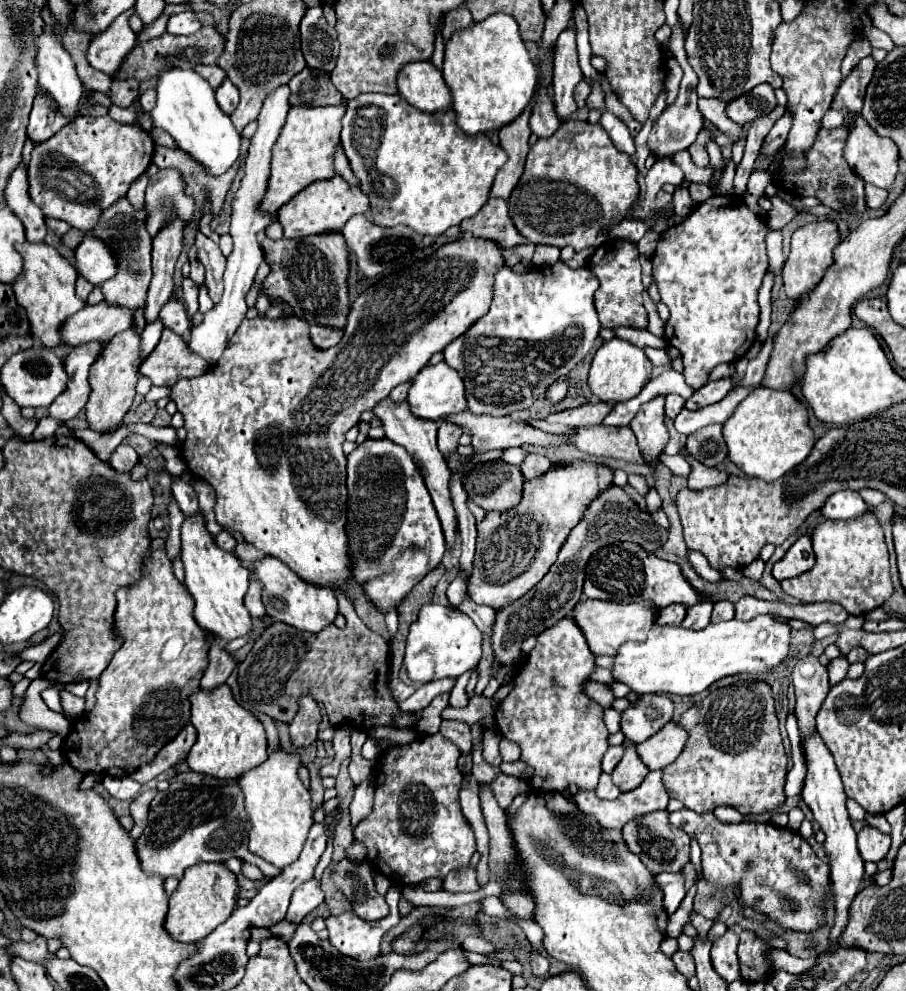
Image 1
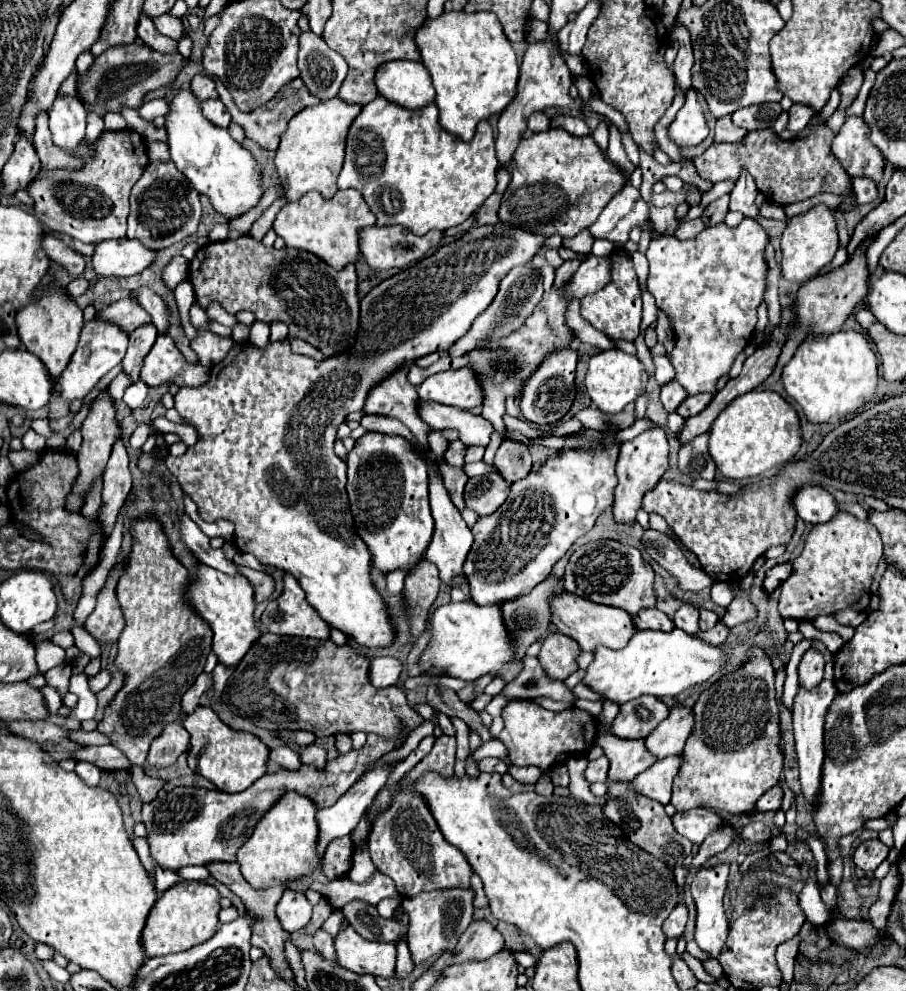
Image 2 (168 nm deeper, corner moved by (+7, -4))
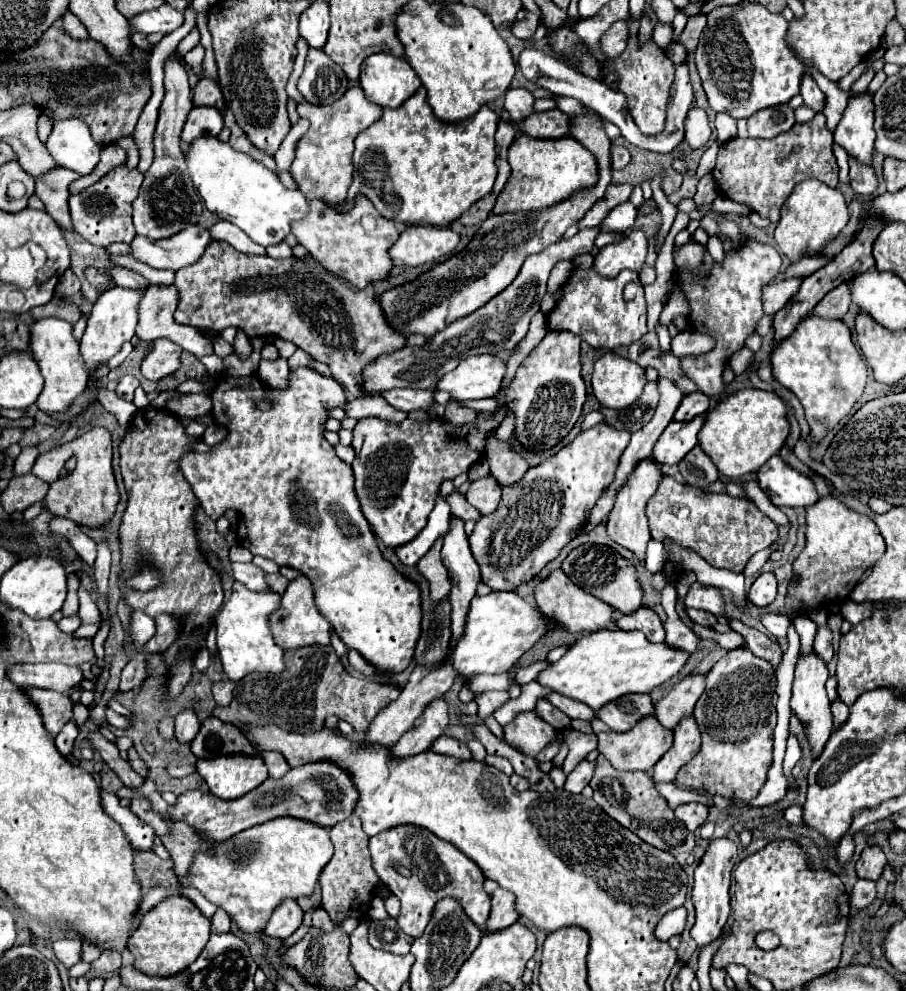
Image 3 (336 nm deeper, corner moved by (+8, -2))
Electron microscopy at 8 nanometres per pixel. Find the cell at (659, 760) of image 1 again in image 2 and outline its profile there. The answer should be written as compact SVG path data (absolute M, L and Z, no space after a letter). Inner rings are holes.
M673 707L669 717L659 723L659 727L645 737L645 747L657 759L665 759L669 755L677 755L683 751L685 741L693 729L693 713L687 707Z

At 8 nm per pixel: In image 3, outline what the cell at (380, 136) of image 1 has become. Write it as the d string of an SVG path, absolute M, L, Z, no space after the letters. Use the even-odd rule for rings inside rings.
M420 87L402 107L384 109L380 121L362 131L356 137L354 151L354 183L350 185L348 199L352 201L356 195L368 197L378 213L398 225L410 225L416 221L430 223L436 227L444 227L450 221L458 219L472 203L480 197L488 195L494 187L496 179L496 143L494 133L498 125L498 115L486 105L476 115L460 121L460 123L444 123L426 103L426 89Z

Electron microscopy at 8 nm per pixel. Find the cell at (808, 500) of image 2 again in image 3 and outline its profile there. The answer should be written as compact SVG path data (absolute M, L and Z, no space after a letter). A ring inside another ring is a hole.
M780 455L768 459L756 479L776 507L808 507L818 501L814 481L786 465Z

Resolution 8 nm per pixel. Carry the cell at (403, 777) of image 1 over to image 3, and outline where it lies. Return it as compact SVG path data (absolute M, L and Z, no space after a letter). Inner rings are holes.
M400 825L370 839L370 851L374 859L376 873L380 881L400 899L402 911L398 915L398 925L404 933L420 937L432 917L434 905L444 899L456 899L464 913L474 921L474 925L484 933L490 915L490 895L484 891L484 873L480 867L460 853L452 843L446 843L432 835L428 829L414 825ZM396 863L408 867L412 875L406 879L396 871Z

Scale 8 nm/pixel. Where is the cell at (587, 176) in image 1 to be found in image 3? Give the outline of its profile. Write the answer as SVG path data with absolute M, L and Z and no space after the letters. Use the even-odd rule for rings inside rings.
M516 135L508 151L508 163L512 167L512 173L504 185L504 191L496 199L496 215L546 209L570 197L578 189L592 187L598 177L598 165L594 155L572 137L532 139L528 135Z

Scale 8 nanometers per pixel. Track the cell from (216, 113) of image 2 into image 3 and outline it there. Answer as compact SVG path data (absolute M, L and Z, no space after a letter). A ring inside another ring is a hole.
M192 107L188 121L184 125L182 131L182 139L186 143L190 143L192 139L200 137L200 135L218 135L220 129L224 127L224 119L222 113L214 107Z

